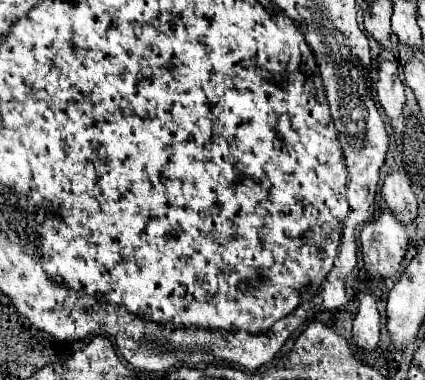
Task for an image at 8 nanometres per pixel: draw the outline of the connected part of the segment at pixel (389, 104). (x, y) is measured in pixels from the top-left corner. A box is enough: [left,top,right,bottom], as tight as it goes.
[377,63,405,119]

